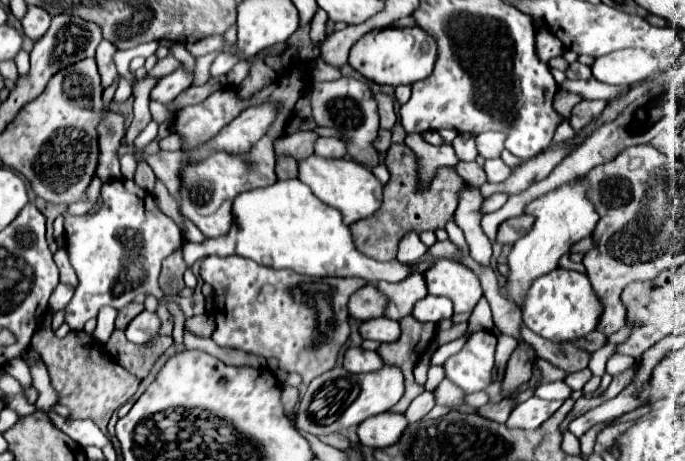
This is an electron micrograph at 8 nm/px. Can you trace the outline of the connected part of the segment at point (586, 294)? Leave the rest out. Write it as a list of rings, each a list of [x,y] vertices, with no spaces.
[[[556,268],[550,274],[538,278],[526,296],[526,306],[522,310],[522,320],[526,328],[534,334],[548,338],[552,342],[570,342],[576,338],[584,338],[592,330],[596,330],[602,314],[602,304],[596,292],[590,286],[586,274]]]

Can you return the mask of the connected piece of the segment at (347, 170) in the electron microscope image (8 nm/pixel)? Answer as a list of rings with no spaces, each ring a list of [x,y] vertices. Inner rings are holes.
[[[308,156],[300,160],[298,168],[298,180],[302,180],[306,186],[310,186],[312,194],[316,194],[324,204],[334,206],[342,212],[344,224],[358,222],[362,218],[372,216],[382,202],[382,190],[384,186],[376,180],[376,176],[360,162],[354,162],[350,158],[322,158],[322,156]]]

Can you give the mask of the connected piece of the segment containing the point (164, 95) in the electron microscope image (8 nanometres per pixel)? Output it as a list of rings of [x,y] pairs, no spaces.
[[[178,68],[176,72],[172,72],[170,76],[164,76],[156,82],[156,86],[150,92],[150,100],[162,102],[162,104],[170,104],[182,90],[186,90],[192,84],[192,74],[188,74],[182,68]]]

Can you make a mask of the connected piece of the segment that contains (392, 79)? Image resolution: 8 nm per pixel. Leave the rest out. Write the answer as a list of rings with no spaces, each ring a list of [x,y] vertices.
[[[388,26],[364,34],[352,48],[348,64],[360,72],[366,80],[376,84],[414,84],[416,80],[428,78],[436,62],[436,40],[420,28],[396,28]]]

